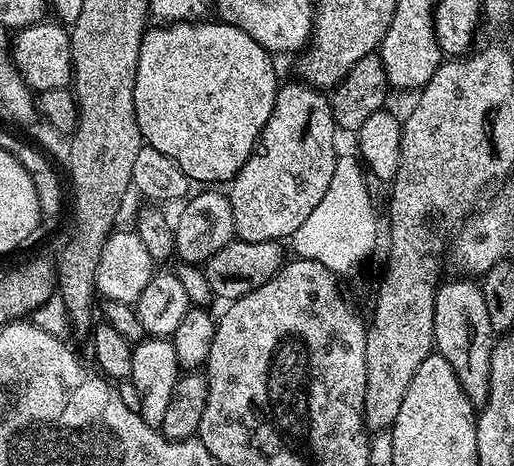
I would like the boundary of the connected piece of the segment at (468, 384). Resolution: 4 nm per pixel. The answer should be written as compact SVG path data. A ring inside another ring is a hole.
M458 278L462 279L454 279L451 283L443 282L434 298L434 346L437 354L442 355L448 361L448 365L452 365L452 369L456 373L456 377L470 402L475 405L481 405L485 403L488 397L488 389L490 388L490 355L494 352L496 339L490 329L488 308L484 305L484 293L481 286L473 278Z

